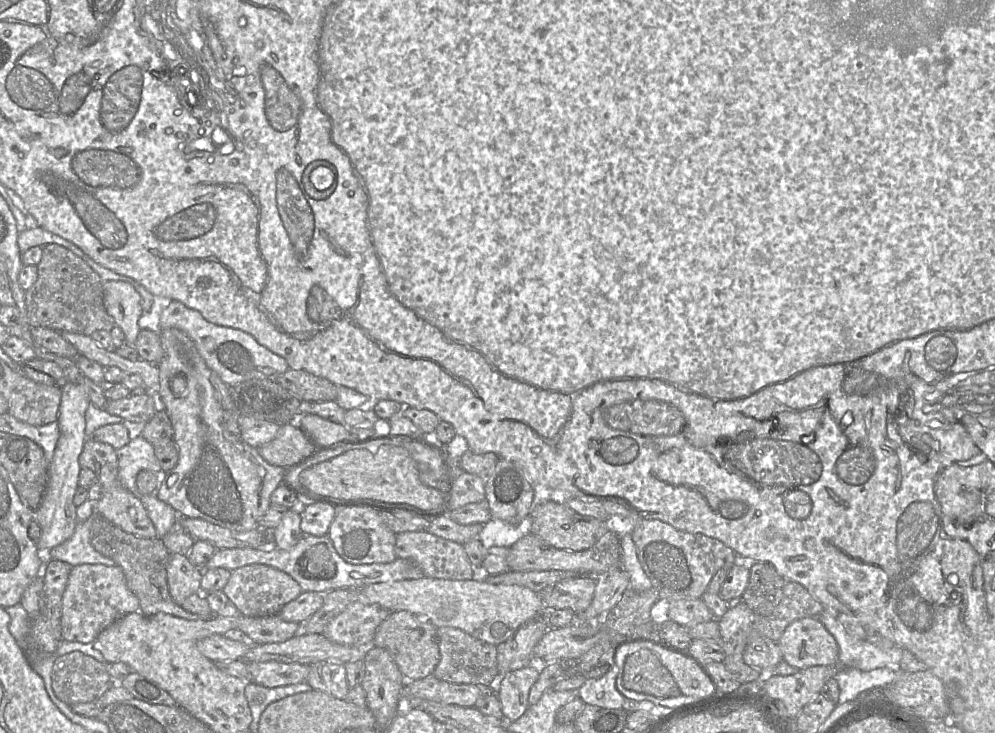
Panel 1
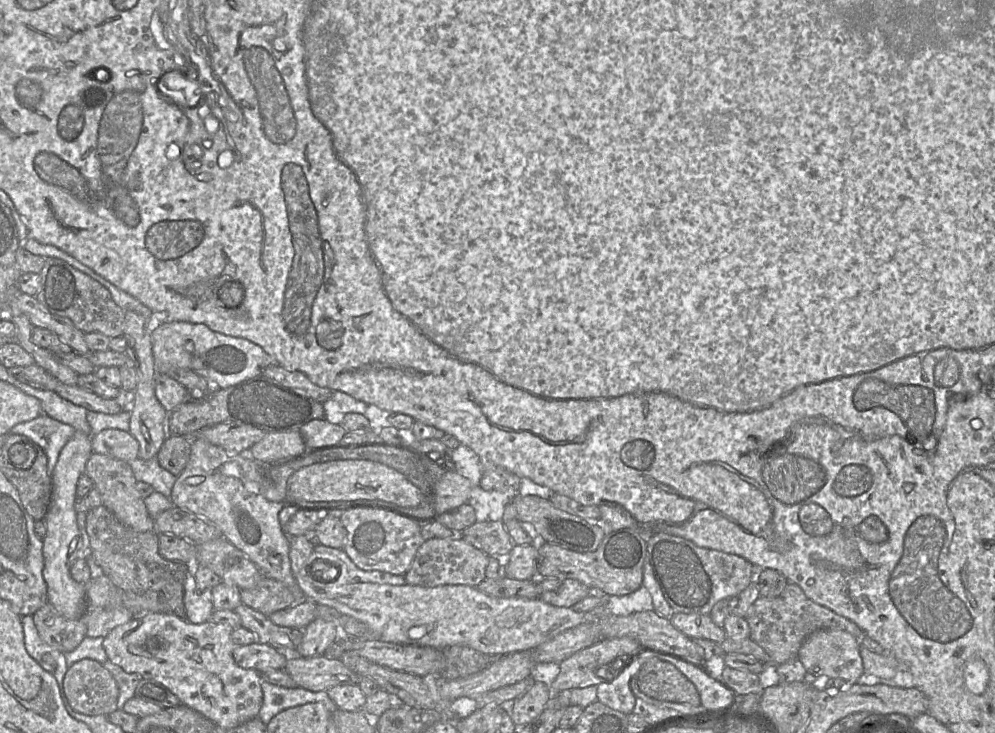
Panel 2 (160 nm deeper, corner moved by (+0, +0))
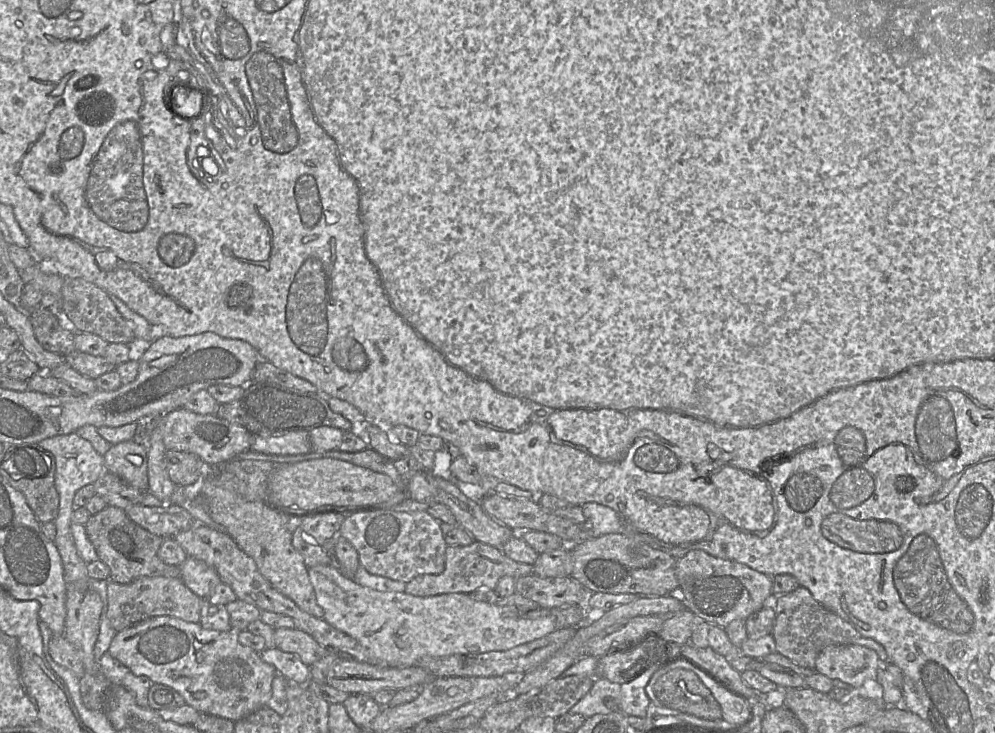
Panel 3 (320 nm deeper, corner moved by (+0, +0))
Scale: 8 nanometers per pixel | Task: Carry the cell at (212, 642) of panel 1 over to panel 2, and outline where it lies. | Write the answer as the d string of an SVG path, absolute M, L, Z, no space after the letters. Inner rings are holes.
M259 642L236 645L232 655L238 666L258 672L268 669L283 670L288 660L285 652L279 652L275 647Z

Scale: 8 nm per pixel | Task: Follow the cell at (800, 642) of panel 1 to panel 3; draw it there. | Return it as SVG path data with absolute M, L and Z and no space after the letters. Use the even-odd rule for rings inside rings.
M830 645L817 656L815 671L834 680L839 679L854 689L866 680L876 679L882 666L878 655L860 645Z

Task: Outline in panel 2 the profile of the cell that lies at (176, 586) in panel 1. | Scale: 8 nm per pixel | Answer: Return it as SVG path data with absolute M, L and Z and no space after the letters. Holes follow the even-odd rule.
M192 573L185 579L183 603L186 619L193 624L208 622L214 611L211 590L199 590Z

